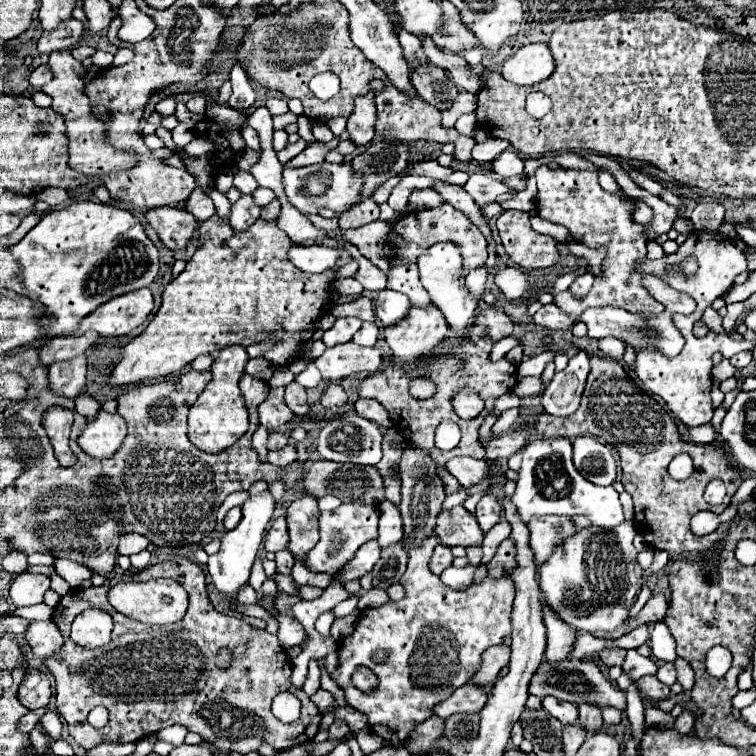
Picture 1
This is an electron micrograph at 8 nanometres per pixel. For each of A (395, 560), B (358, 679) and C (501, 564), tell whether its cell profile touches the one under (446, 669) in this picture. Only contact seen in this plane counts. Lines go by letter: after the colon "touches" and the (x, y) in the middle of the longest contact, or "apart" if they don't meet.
A: touches (406, 565)
B: touches (358, 687)
C: touches (497, 577)

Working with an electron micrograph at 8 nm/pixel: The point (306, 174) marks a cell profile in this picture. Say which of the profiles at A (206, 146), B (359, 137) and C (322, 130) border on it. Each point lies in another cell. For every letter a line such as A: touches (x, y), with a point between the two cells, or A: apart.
A: apart
B: apart
C: apart

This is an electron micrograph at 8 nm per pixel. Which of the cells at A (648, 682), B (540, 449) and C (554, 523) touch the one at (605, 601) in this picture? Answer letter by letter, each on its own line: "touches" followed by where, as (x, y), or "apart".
A: apart
B: touches (607, 528)
C: touches (556, 547)

